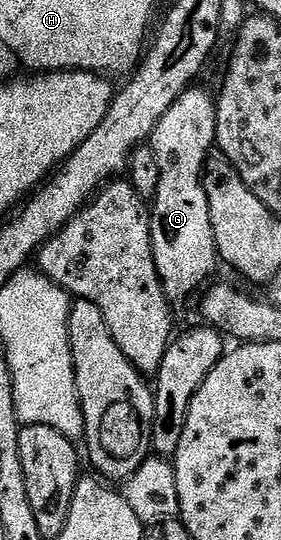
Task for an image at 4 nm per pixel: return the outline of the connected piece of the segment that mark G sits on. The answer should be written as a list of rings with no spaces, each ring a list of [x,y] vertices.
[[[198,87],[185,89],[177,102],[165,110],[161,122],[157,122],[151,131],[149,141],[161,170],[157,194],[150,205],[153,258],[159,277],[163,279],[165,294],[172,302],[183,300],[195,291],[198,293],[212,279],[210,276],[215,267],[221,264],[217,238],[213,234],[213,218],[209,218],[209,198],[203,185],[208,155],[216,147],[217,100],[212,93],[210,96],[205,89]]]

